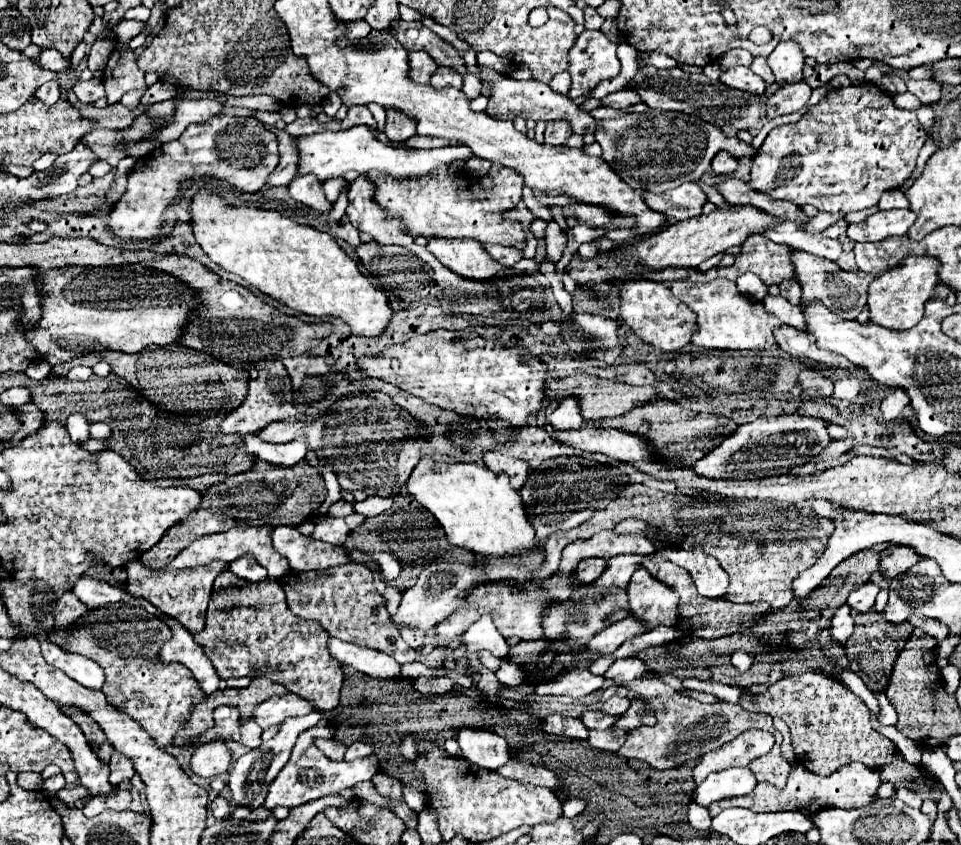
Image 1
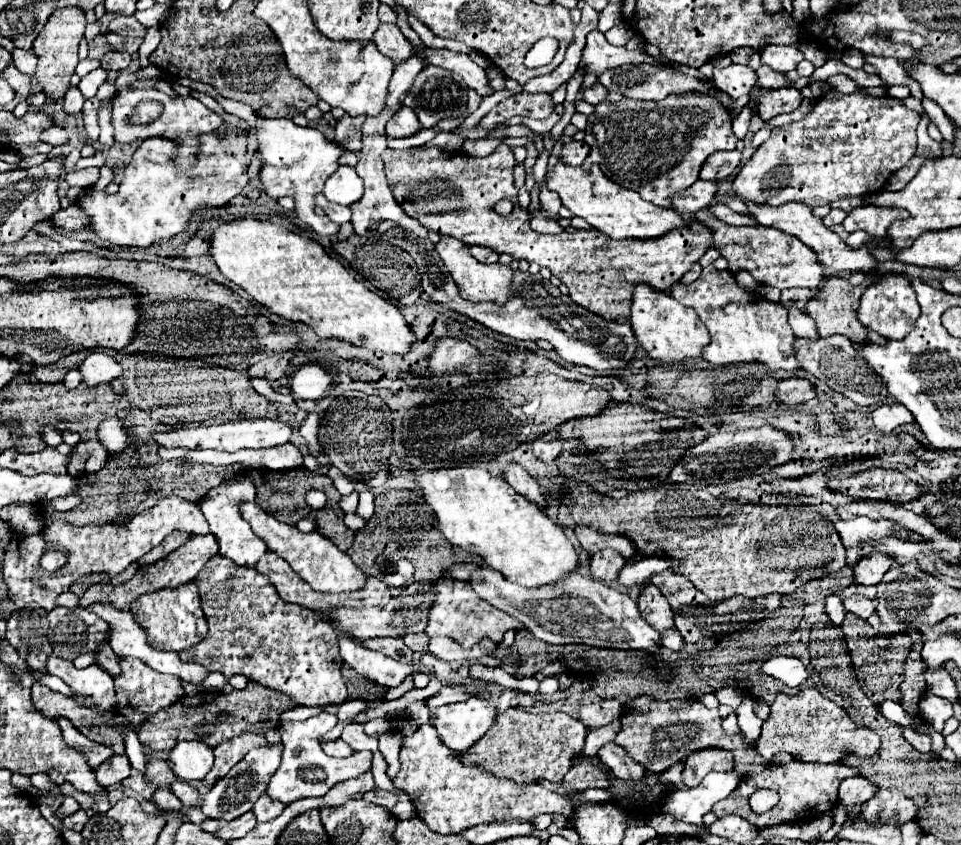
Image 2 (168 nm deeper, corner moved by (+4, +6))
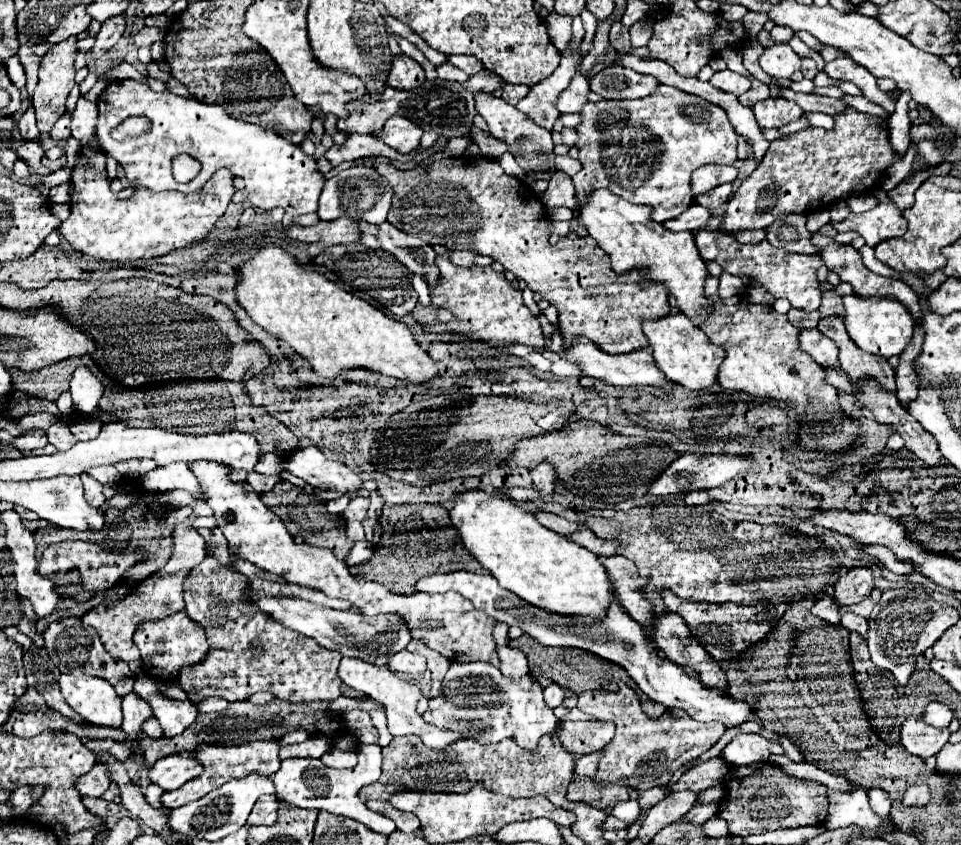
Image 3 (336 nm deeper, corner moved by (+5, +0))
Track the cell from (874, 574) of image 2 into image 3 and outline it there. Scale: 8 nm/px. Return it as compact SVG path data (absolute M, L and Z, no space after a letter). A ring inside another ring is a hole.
M854 567L848 569L834 583L834 599L840 605L852 605L864 601L874 589L874 573L870 567Z

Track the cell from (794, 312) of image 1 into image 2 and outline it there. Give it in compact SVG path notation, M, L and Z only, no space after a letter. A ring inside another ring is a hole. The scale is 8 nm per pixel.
M789 307L789 325L791 325L791 329L795 331L797 337L819 339L819 329L817 329L815 321L795 307Z

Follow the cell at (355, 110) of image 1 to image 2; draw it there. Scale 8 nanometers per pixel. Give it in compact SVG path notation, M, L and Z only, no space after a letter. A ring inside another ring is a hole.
M345 115L343 119L339 119L335 127L335 143L341 145L343 149L347 147L347 151L357 153L362 148L361 129L366 117L366 115L357 117Z

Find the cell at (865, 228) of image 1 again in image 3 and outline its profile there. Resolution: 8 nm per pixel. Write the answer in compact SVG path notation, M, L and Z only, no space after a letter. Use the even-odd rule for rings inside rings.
M886 191L876 193L878 205L864 213L854 213L840 223L834 223L836 231L856 231L864 237L866 245L876 247L880 241L890 237L900 237L906 233L906 219L894 207Z

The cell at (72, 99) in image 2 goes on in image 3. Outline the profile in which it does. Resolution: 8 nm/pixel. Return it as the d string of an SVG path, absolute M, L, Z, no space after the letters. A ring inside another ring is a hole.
M68 111L56 121L56 125L52 127L50 135L52 135L54 139L68 139L68 137L70 137L70 113L68 113Z

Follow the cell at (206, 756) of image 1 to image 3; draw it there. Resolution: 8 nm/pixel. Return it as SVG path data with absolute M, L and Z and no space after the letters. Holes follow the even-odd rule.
M174 753L164 759L158 759L158 763L150 767L148 777L152 783L160 785L164 791L172 791L192 781L194 777L200 777L202 769L204 767L196 761L192 753L182 753L182 755Z

